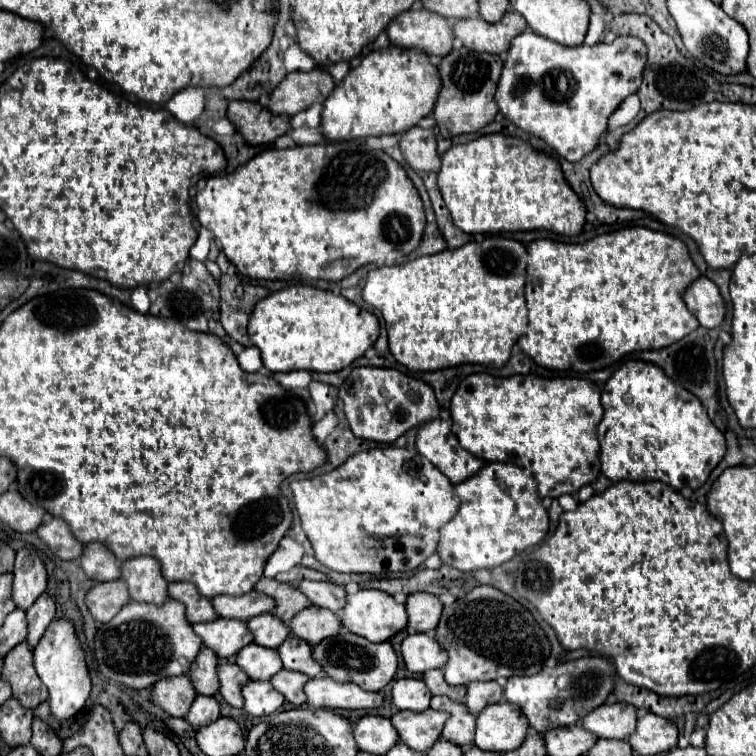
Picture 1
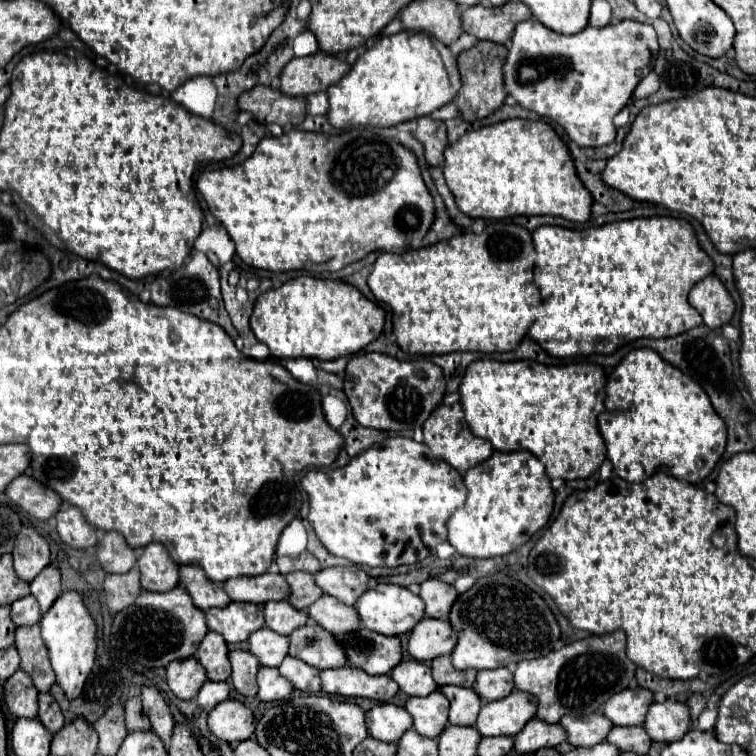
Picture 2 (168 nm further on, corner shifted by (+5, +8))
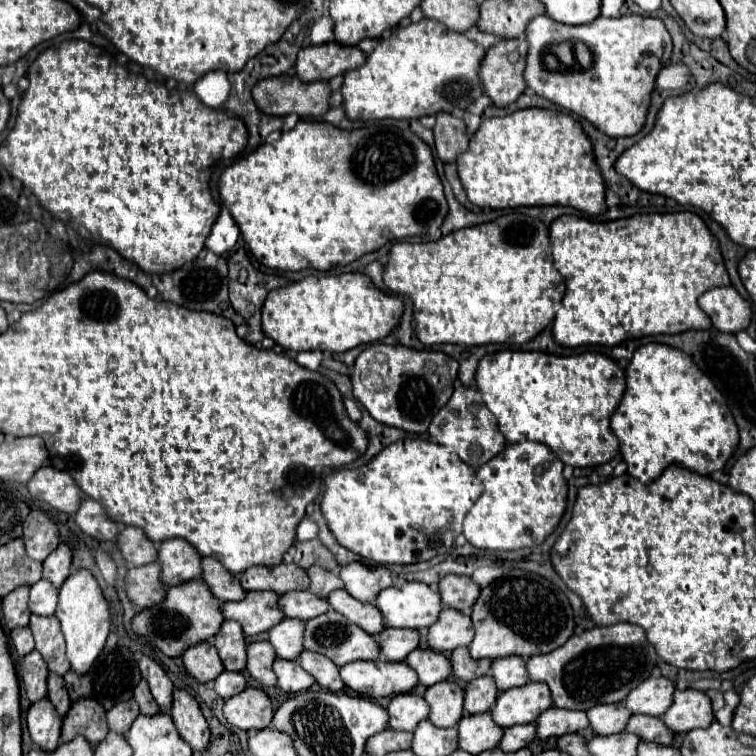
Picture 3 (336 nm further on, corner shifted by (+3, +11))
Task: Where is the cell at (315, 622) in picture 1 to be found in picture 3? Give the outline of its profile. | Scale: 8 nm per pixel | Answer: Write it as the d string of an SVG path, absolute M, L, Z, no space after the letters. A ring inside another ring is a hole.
M344 589L340 591L332 591L326 597L330 609L338 611L344 619L352 621L354 625L362 627L366 633L376 635L384 629L382 625L382 615L378 613L378 609L374 609L372 603L360 603L354 597L350 597L350 593L346 593Z

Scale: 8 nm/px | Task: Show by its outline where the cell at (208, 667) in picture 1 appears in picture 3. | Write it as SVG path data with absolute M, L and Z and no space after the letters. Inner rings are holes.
M224 621L214 635L214 647L222 659L226 671L242 671L246 665L246 639L236 621Z

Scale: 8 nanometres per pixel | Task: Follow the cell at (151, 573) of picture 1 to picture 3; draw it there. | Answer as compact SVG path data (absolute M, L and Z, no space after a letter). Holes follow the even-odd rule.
M166 539L158 547L158 563L162 567L160 581L164 587L180 585L192 579L198 579L200 569L200 555L198 551L182 541L182 539Z

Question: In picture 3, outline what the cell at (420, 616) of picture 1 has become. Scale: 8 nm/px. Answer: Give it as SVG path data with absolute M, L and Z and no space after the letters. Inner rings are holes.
M446 575L438 583L438 593L446 607L470 615L470 605L478 597L478 585L464 575Z

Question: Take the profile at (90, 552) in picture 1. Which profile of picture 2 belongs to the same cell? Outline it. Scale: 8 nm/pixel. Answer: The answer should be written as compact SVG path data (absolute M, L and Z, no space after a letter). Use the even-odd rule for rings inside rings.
M106 532L98 542L98 562L110 574L122 574L136 566L138 554L118 532Z

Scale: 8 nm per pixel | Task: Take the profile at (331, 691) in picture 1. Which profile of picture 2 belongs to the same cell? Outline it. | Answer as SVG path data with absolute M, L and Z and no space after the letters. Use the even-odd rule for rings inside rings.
M342 666L332 670L322 670L322 690L328 694L340 694L350 698L370 698L380 702L390 702L400 690L398 684L388 676L368 676L360 668Z

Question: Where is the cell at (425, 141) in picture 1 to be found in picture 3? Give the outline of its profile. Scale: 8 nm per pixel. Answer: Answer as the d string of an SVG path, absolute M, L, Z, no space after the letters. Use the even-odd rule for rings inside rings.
M438 113L432 131L436 141L436 153L444 163L452 163L458 153L466 151L466 125L460 117L454 117L450 113Z

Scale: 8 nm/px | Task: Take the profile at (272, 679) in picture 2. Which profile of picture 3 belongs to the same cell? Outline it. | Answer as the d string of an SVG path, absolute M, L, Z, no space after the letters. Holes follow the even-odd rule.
M276 659L274 661L274 673L276 673L276 679L278 679L276 687L286 691L286 693L306 691L308 687L314 685L314 679L296 661Z

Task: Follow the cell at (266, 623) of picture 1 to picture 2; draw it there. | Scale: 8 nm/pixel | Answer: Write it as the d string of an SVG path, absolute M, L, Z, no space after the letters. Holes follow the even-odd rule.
M266 602L264 614L266 626L280 634L290 634L294 628L300 628L310 620L306 610L296 610L288 602Z

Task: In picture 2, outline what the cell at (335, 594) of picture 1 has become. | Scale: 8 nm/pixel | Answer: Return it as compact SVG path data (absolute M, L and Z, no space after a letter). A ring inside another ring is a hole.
M354 564L320 570L314 578L316 578L316 584L326 594L350 606L354 606L356 600L368 590L368 582L370 582L370 576Z

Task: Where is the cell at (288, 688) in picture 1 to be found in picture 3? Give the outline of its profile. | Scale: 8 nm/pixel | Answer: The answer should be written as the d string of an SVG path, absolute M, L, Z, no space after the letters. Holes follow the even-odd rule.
M302 651L296 661L302 669L306 669L306 673L310 673L316 679L320 687L328 691L344 689L338 677L338 665L334 665L328 657L322 657L320 653L312 653L312 651Z

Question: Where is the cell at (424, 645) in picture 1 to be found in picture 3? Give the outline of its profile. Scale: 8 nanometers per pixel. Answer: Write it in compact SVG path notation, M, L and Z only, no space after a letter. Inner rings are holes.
M442 609L434 625L428 627L428 645L432 651L450 653L456 647L468 647L474 637L474 627L468 615L454 609Z

